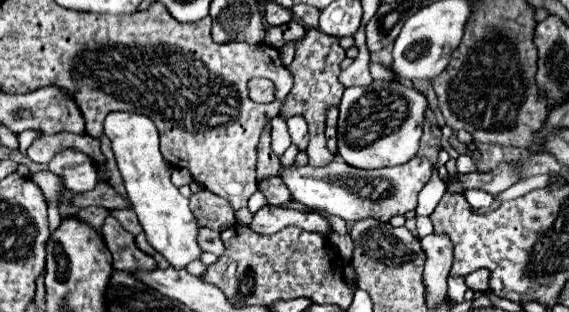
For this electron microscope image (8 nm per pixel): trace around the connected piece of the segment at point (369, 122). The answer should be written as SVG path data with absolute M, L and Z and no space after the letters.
M373 80L369 86L347 88L339 104L337 154L355 168L383 168L409 162L423 134L427 96L399 80Z

